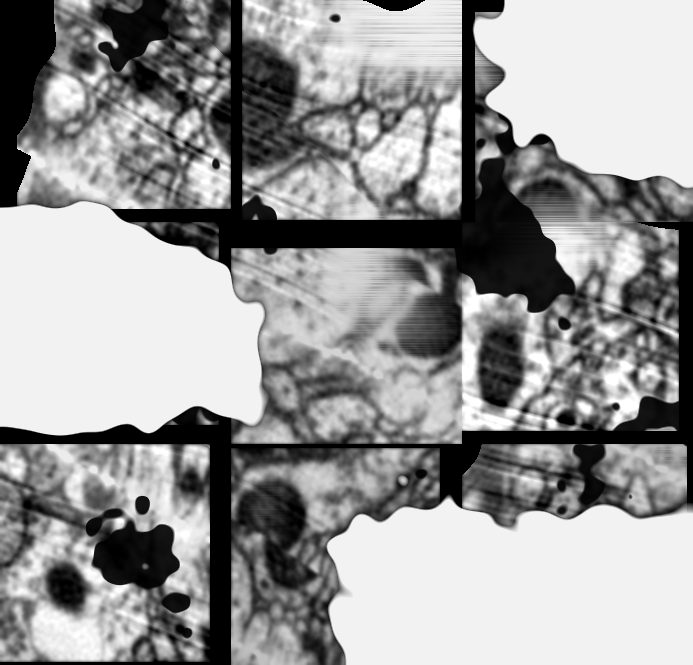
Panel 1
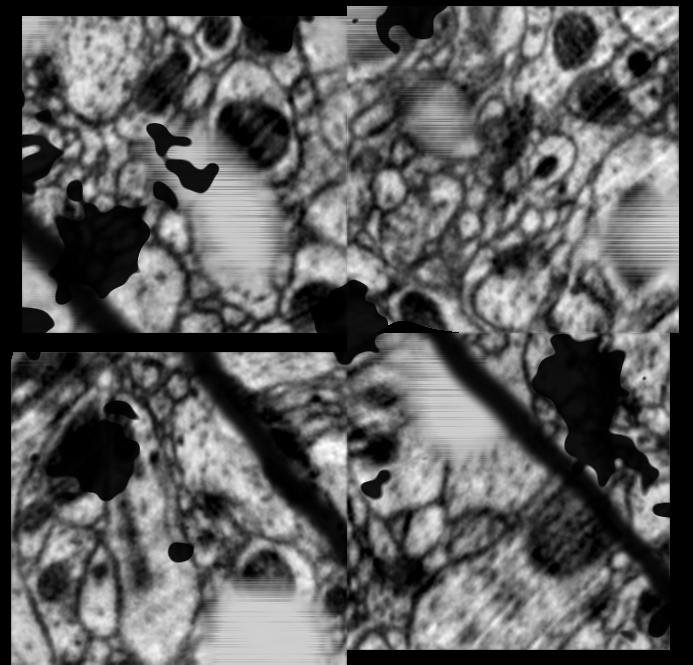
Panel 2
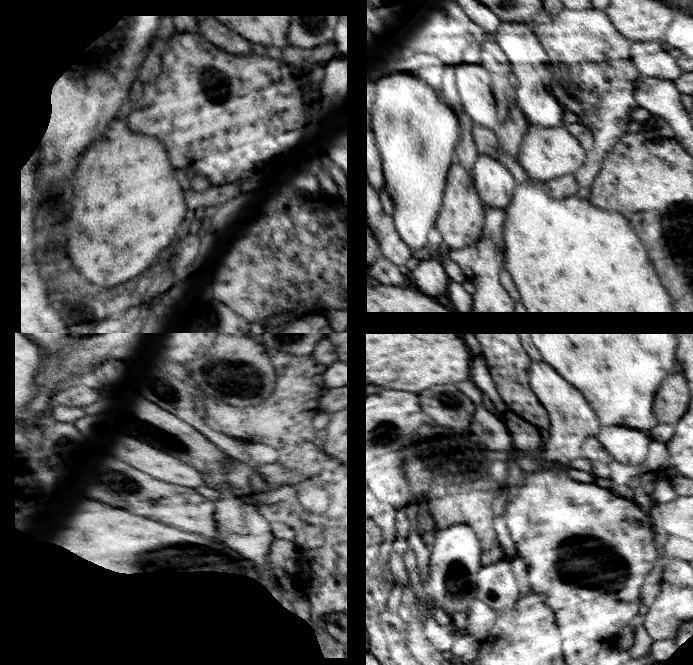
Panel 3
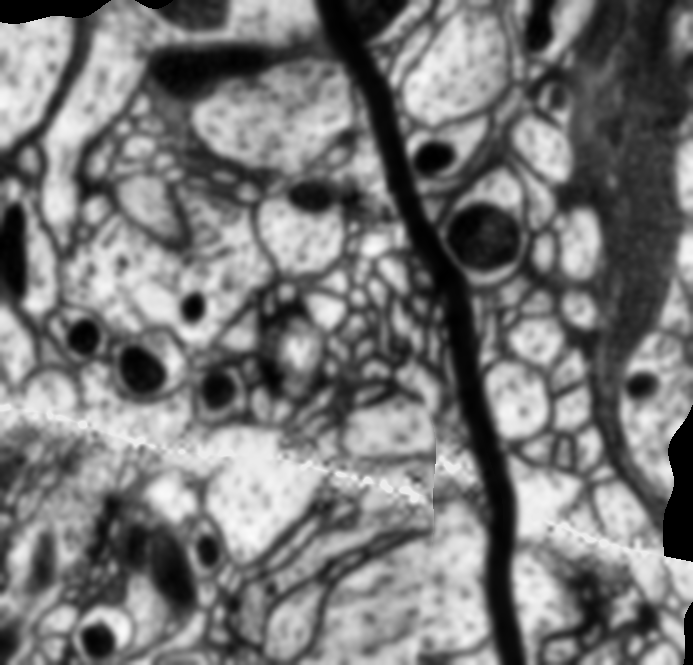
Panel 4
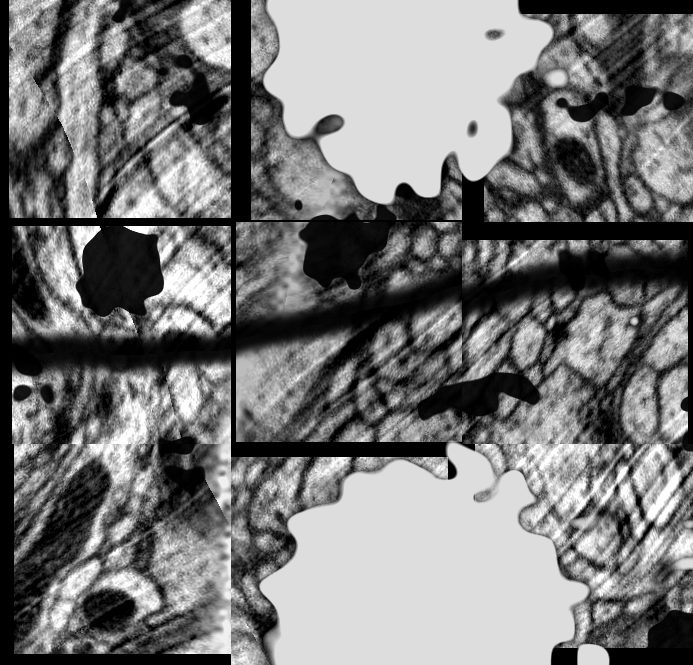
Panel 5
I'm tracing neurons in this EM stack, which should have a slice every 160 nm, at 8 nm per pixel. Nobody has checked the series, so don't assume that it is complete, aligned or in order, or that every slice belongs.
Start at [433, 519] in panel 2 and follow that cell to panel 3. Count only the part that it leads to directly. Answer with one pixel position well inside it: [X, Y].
[625, 445]

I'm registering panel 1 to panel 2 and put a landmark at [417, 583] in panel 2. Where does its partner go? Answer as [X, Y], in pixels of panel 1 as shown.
[377, 82]

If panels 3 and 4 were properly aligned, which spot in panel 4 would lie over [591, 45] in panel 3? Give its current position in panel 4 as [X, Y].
[549, 494]

